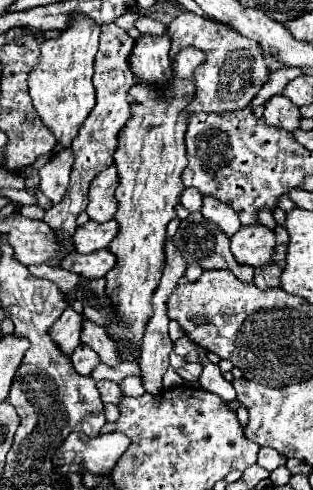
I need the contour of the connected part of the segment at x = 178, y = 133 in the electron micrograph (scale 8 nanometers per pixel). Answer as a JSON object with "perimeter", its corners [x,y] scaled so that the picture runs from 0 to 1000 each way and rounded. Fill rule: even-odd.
{"perimeter":[[[588,98],[550,127],[556,163],[537,192],[466,180],[454,167],[415,180],[422,241],[415,253],[403,253],[403,261],[390,265],[377,302],[364,310],[364,339],[383,363],[371,388],[371,404],[383,412],[371,453],[383,457],[383,473],[358,490],[351,514],[377,522],[377,539],[339,559],[339,596],[377,624],[377,657],[364,653],[364,661],[351,661],[351,682],[371,694],[415,694],[428,702],[422,714],[409,714],[403,706],[377,706],[390,735],[441,735],[447,690],[466,653],[479,649],[479,604],[505,584],[518,559],[530,461],[562,445],[569,400],[588,384],[575,355],[594,343],[588,269],[601,237],[581,237],[581,220],[594,220],[594,204],[607,204],[607,196],[620,192],[607,155],[645,131],[645,122],[645,102]],[[403,653],[409,665],[396,661]]]}

